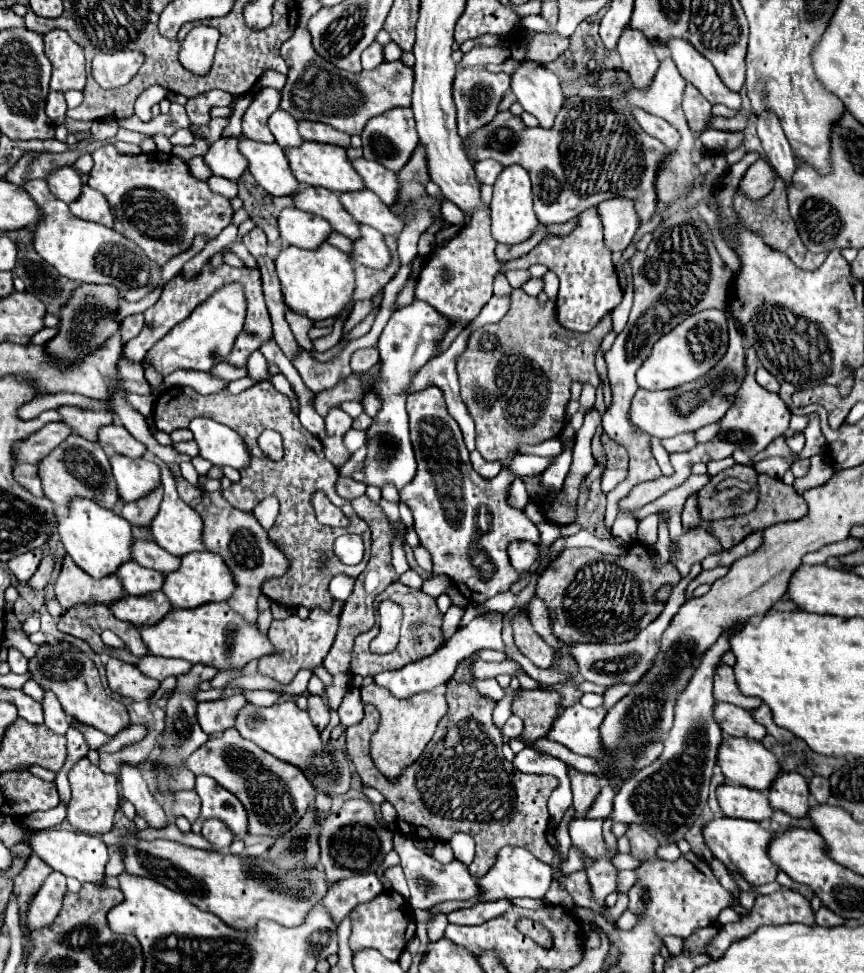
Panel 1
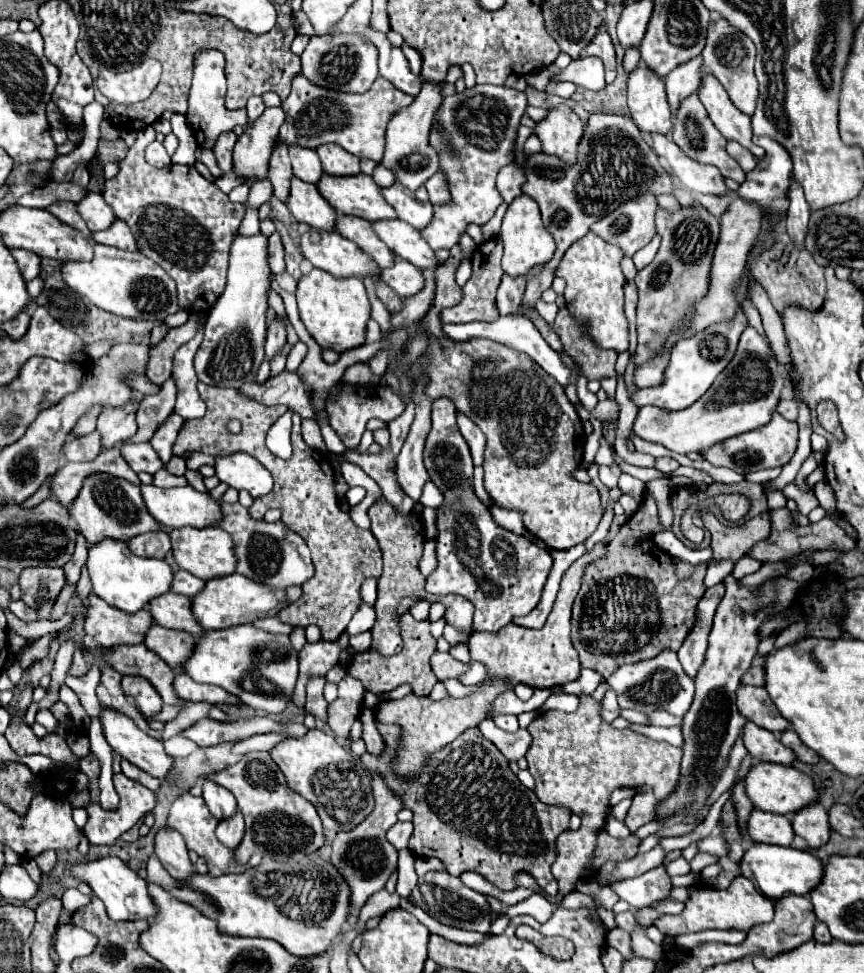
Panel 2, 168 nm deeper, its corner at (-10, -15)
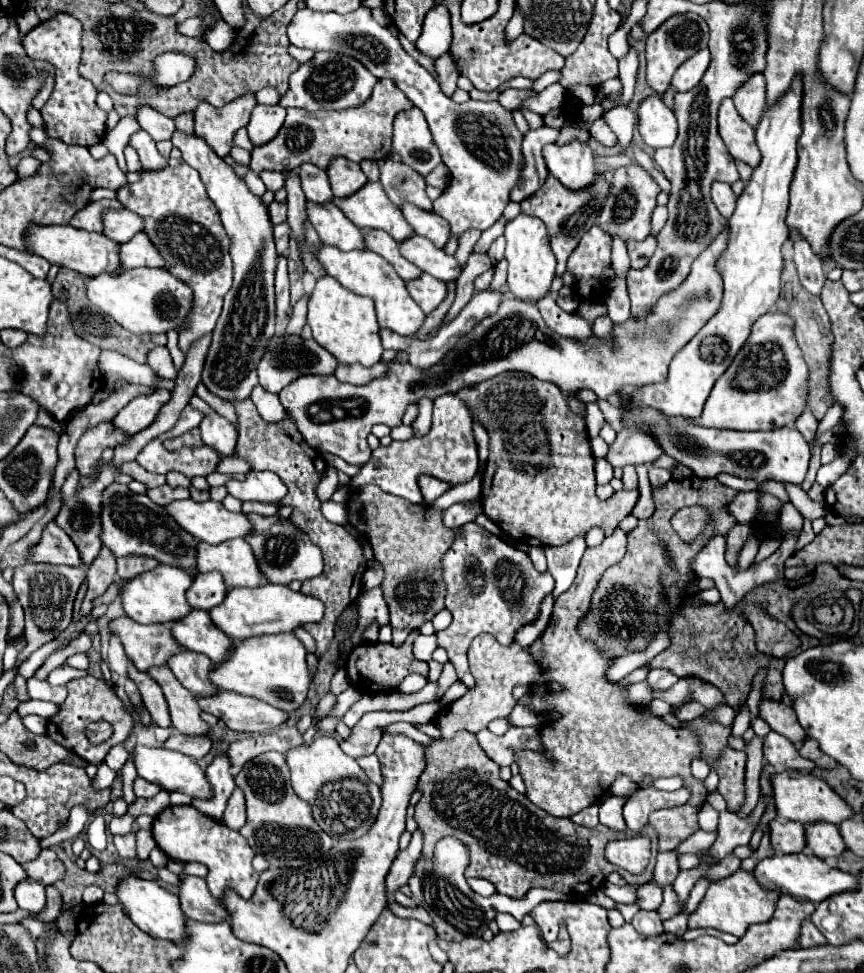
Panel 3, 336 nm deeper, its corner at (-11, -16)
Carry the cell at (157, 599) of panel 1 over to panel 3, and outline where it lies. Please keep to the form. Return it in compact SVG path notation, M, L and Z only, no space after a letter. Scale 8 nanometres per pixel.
M183 650L179 656L171 658L169 668L173 670L175 678L195 696L213 696L219 692L219 688L209 680L213 662L203 654Z

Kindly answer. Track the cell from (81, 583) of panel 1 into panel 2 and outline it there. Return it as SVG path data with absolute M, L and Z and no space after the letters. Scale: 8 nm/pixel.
M90 593L84 607L84 631L92 635L98 645L114 647L120 643L142 643L146 629L152 625L148 609L126 613L110 607L98 595Z

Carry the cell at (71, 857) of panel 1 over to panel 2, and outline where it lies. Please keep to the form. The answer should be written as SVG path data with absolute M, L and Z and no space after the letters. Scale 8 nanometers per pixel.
M108 855L96 861L78 861L70 867L72 877L86 883L94 895L98 895L106 907L106 913L114 921L134 921L134 919L152 919L154 903L150 903L150 895L146 889L146 881L134 873L122 859Z

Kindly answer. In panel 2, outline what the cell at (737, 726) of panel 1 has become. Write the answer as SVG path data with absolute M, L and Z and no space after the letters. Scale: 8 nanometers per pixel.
M750 721L742 729L742 741L744 741L744 747L748 749L748 753L758 761L790 765L796 759L796 755L780 743L778 735L774 735Z

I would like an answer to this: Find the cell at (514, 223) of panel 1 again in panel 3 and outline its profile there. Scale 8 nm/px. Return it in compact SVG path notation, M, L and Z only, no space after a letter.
M517 216L505 226L505 260L509 262L509 290L519 300L541 300L551 290L551 280L555 278L555 254L549 246L549 236L545 224L533 216Z

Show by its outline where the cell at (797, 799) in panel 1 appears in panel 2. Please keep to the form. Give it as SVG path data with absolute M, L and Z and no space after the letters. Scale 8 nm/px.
M810 803L792 815L794 833L806 839L810 847L820 847L830 837L828 813L820 803Z

